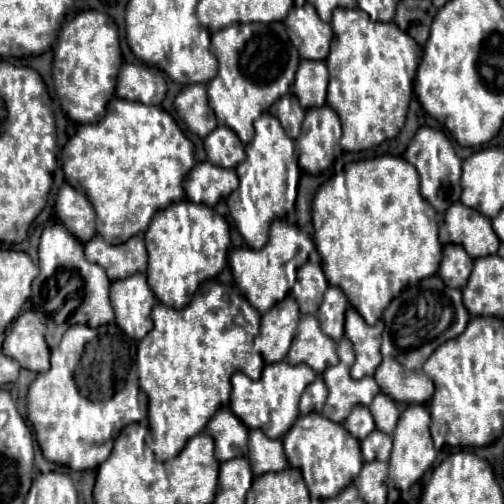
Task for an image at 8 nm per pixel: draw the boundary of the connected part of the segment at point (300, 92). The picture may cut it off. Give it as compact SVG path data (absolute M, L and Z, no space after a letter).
M300 61L294 95L298 97L304 109L326 105L326 87L328 87L328 69L324 61Z

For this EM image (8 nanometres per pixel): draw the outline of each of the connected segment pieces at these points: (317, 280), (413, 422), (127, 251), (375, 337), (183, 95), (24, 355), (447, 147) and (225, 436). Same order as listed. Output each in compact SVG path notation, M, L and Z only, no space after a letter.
M314 261L302 265L302 269L298 269L296 285L292 287L292 297L298 301L300 313L302 315L316 313L326 289L328 289L328 281L324 277L322 265Z
M408 405L394 431L394 447L392 447L392 457L389 461L390 481L396 489L408 491L436 461L436 449L430 437L430 413L428 407L424 405Z
M100 235L84 245L86 259L106 269L110 281L130 277L130 273L146 273L147 251L140 235L128 239L122 245L108 245Z
M348 307L344 333L352 341L354 353L356 353L356 363L352 365L352 371L350 371L350 375L354 379L374 375L376 367L380 365L380 361L382 361L382 355L380 355L382 329L384 329L382 321L378 321L378 325L366 325L366 321L362 321L360 313L356 309Z
M188 85L184 87L174 101L178 117L184 121L188 131L206 137L216 129L214 111L208 105L206 85Z
M24 311L6 333L4 349L8 357L14 357L22 367L30 371L48 371L50 369L50 349L44 341L46 325L38 319L34 311Z
M432 127L418 129L418 133L414 135L412 143L408 145L404 157L406 157L406 161L410 161L418 169L422 197L438 213L444 213L454 201L460 199L460 193L462 193L462 187L460 187L460 173L462 173L462 169L460 169L460 165L462 165L462 161L456 157L452 141L442 131L432 129Z
M220 409L206 425L206 433L214 437L218 461L230 461L234 457L246 457L248 427L234 417L232 411Z

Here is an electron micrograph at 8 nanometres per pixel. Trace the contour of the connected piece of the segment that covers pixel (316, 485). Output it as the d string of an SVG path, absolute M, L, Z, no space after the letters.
M320 413L298 417L282 441L290 467L302 471L310 495L316 499L336 497L346 485L350 485L358 477L364 465L360 441L354 439L340 423L334 423Z

